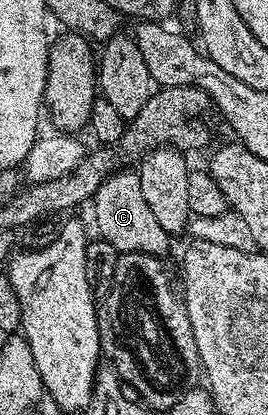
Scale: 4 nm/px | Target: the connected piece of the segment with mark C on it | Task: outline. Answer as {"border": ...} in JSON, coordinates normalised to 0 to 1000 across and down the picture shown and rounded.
{"border":[[[433,412],[377,441],[347,477],[354,494],[354,542],[369,549],[366,569],[399,581],[448,610],[575,610],[619,612],[642,573],[586,537],[541,470],[526,470],[526,431],[504,412]]]}

